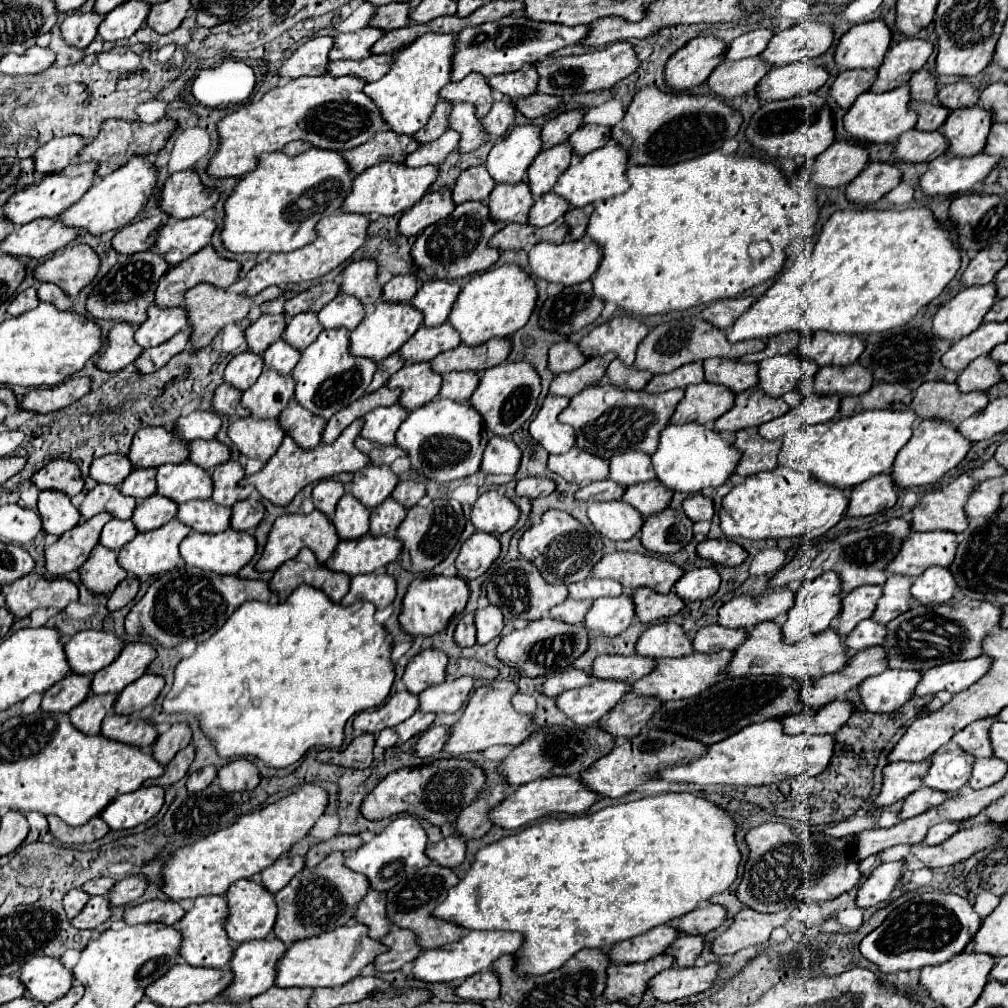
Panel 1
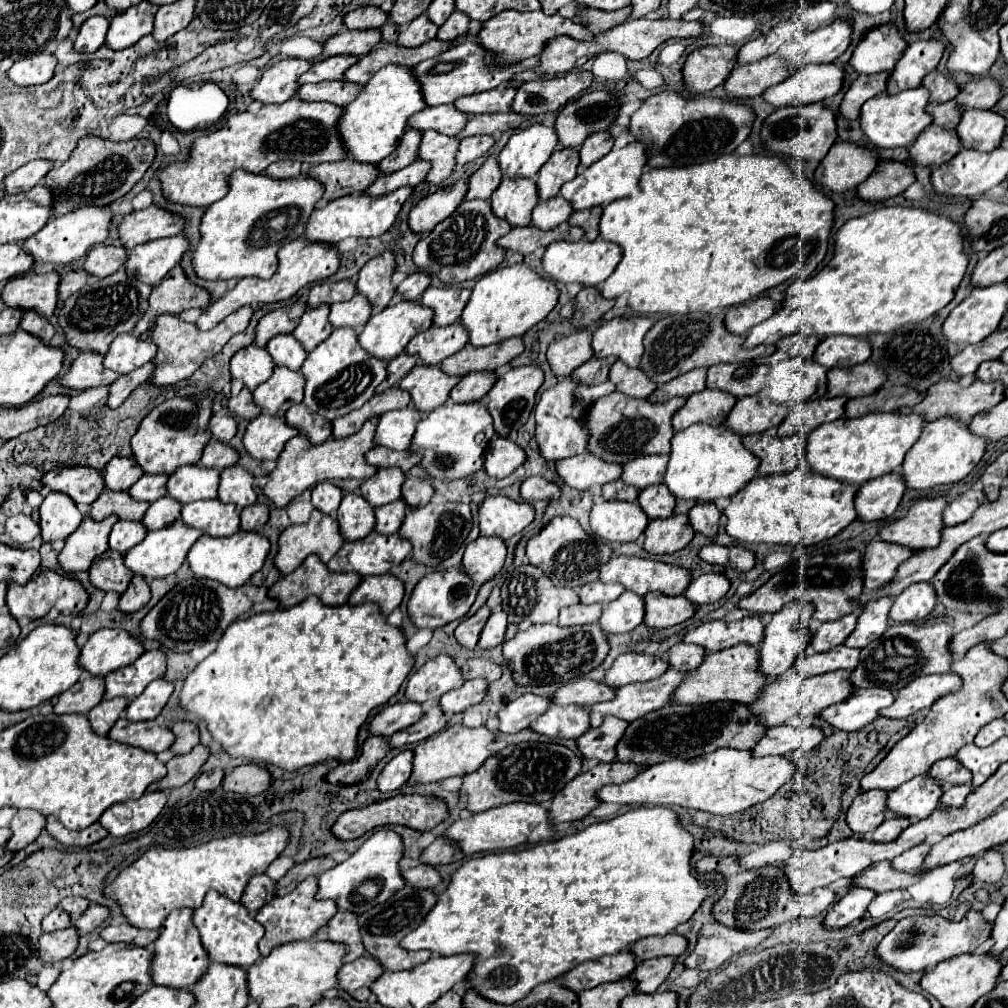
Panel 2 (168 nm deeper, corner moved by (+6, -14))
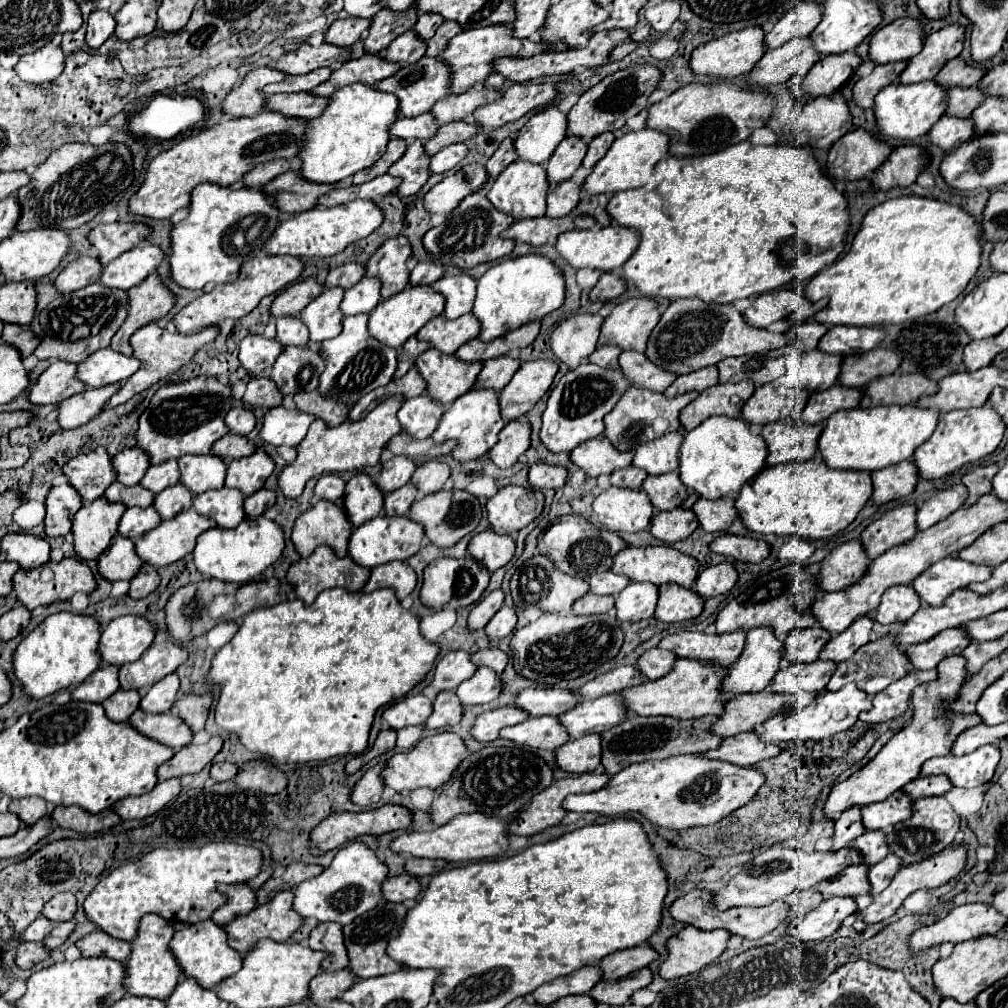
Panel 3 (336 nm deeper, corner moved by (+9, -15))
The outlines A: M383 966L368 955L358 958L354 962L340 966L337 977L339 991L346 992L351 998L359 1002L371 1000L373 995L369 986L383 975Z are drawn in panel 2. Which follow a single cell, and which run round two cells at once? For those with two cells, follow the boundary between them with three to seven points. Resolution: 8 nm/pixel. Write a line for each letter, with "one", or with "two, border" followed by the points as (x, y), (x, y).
A: one

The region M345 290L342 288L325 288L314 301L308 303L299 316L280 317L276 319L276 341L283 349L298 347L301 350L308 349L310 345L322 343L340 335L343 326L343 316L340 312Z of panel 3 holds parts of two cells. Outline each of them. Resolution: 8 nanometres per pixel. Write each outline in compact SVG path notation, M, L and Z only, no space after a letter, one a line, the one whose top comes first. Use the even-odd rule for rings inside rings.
M325 288L314 301L308 303L299 318L308 329L310 345L322 343L340 335L343 316L340 312L345 290Z
M299 316L280 317L276 322L276 341L283 349L287 347L298 347L301 350L308 349L310 338L308 329L301 322Z

